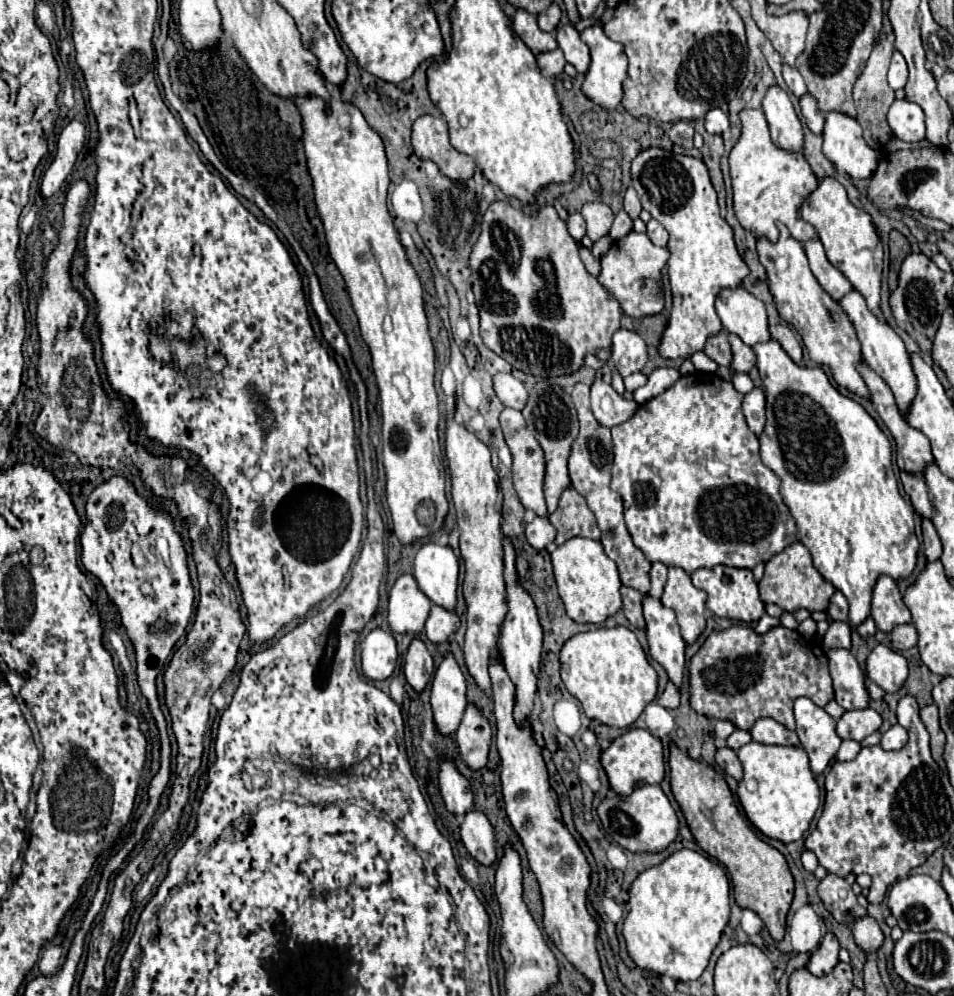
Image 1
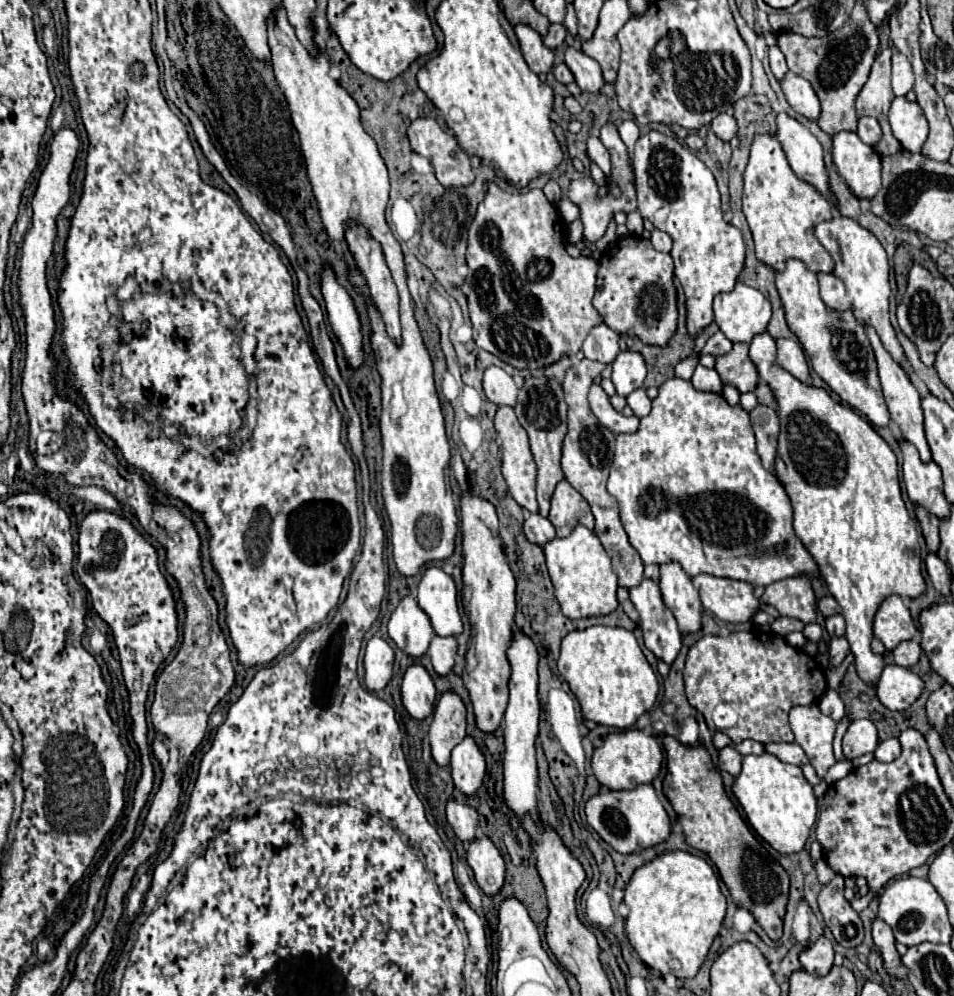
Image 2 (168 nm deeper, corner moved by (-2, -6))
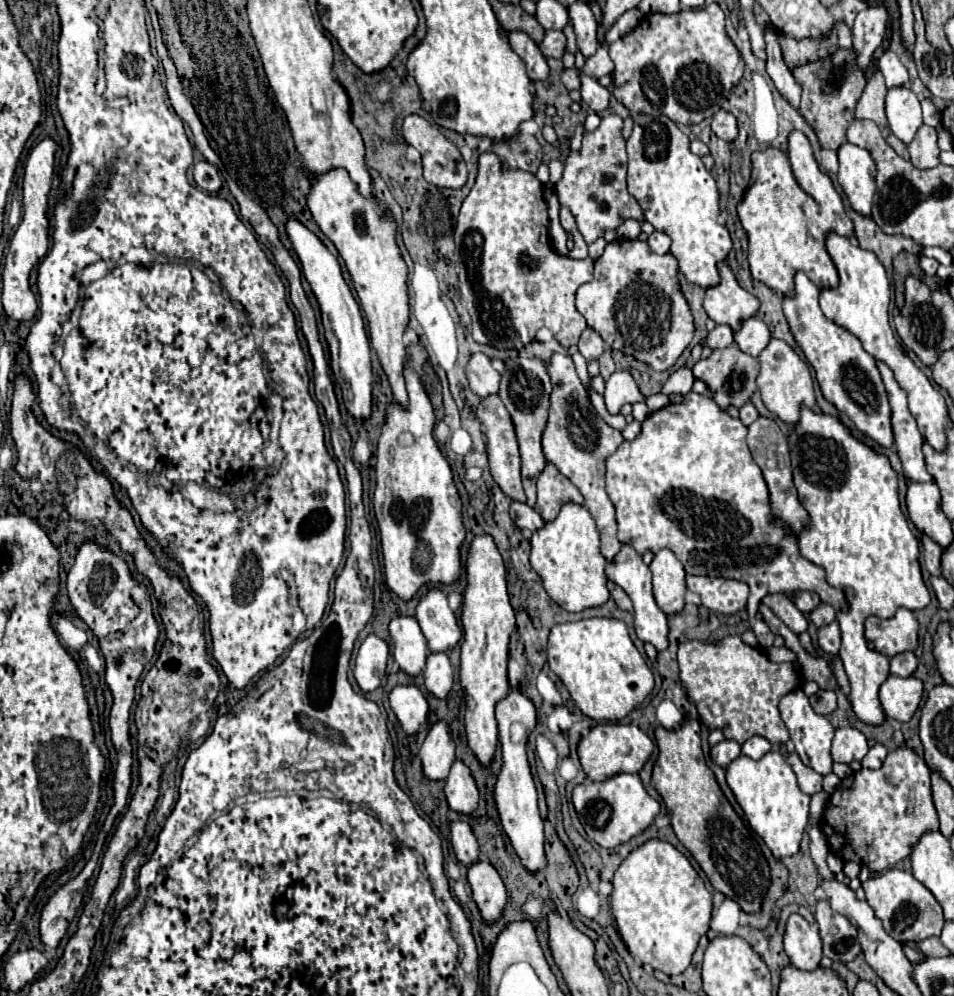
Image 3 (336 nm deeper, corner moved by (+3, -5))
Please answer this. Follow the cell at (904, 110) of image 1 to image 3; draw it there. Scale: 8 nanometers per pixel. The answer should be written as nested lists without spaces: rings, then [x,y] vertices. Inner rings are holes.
[[[904,86],[890,88],[886,96],[886,116],[890,130],[904,142],[910,144],[922,126],[920,100],[916,94]]]

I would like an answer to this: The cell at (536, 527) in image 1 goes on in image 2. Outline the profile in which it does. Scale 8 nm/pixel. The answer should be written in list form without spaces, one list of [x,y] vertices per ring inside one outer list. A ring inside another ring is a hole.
[[[531,513],[523,523],[525,537],[535,545],[545,545],[549,539],[555,537],[555,527],[549,519],[541,517],[539,513]]]

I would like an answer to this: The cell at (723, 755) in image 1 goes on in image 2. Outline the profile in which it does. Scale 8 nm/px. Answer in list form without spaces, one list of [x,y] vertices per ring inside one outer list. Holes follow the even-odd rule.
[[[727,745],[719,751],[719,769],[727,771],[733,777],[737,777],[741,773],[741,761],[743,761],[743,755],[731,745]]]

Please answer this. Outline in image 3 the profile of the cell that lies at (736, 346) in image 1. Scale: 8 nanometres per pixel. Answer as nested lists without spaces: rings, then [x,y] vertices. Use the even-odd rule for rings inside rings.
[[[736,342],[730,344],[728,348],[724,350],[714,350],[710,354],[710,358],[706,360],[698,360],[692,368],[694,372],[694,378],[700,378],[704,380],[712,394],[714,394],[714,402],[720,406],[720,408],[726,408],[726,406],[736,406],[740,408],[744,402],[750,400],[750,396],[756,392],[756,376],[758,376],[758,360],[752,358],[750,354],[744,354]]]

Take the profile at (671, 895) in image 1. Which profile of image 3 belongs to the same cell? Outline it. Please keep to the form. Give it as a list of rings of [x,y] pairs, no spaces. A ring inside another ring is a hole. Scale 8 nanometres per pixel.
[[[648,840],[640,848],[632,850],[630,856],[620,864],[620,868],[612,878],[612,886],[614,886],[610,894],[612,914],[618,922],[622,940],[626,942],[634,960],[650,964],[654,970],[660,970],[664,974],[682,974],[692,962],[692,954],[698,946],[700,936],[704,936],[710,928],[712,894],[706,890],[698,870],[672,844],[660,840]]]

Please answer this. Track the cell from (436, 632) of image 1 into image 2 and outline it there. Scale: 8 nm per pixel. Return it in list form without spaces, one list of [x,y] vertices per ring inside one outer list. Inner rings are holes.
[[[439,635],[433,637],[433,641],[429,645],[429,657],[431,657],[433,669],[439,677],[449,675],[449,671],[453,669],[455,653],[457,653],[455,637],[445,637],[445,639],[441,639]]]

